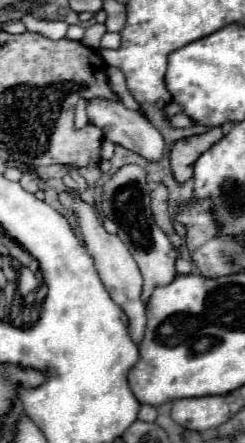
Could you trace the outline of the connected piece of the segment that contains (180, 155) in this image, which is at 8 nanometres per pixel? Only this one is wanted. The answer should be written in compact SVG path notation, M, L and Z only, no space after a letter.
M219 126L203 132L203 134L197 134L197 136L191 136L191 138L183 138L183 140L177 140L171 148L171 170L173 170L173 176L179 184L187 182L191 176L193 176L193 164L195 160L205 152L209 150L217 140L223 138L223 130Z

